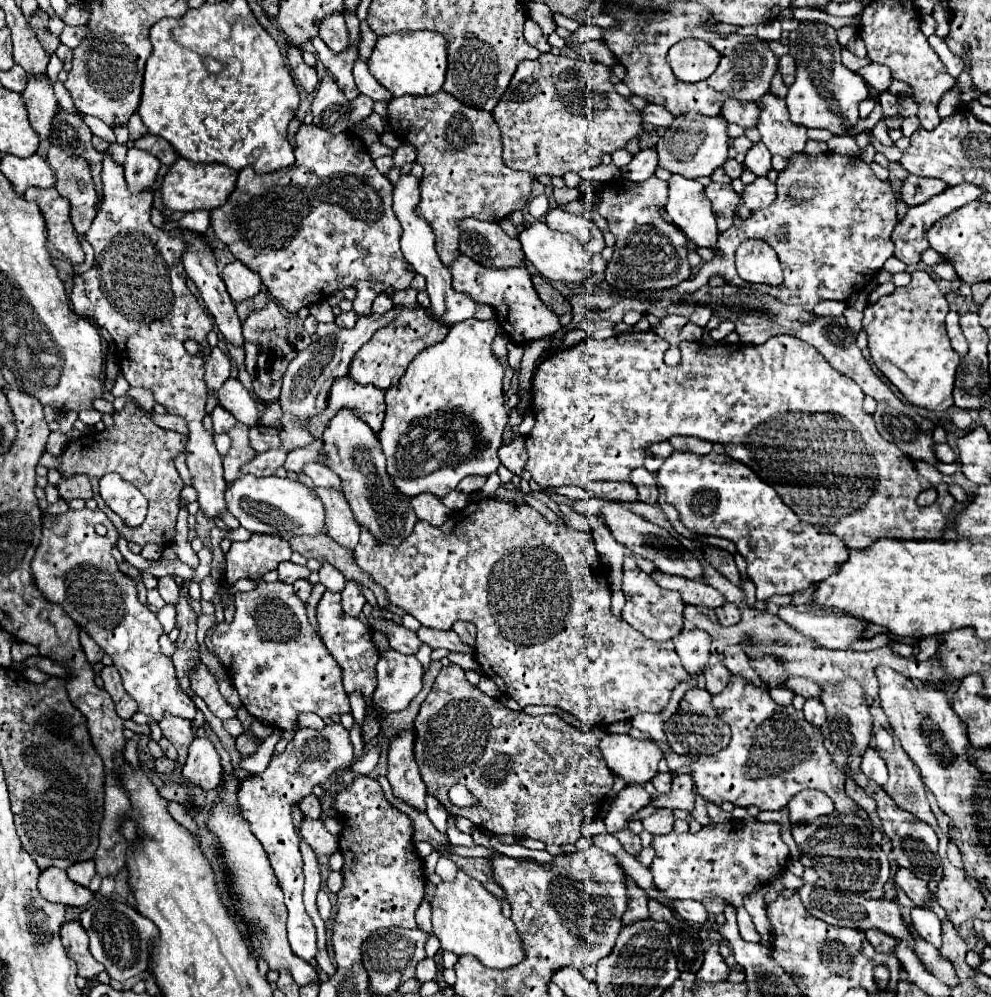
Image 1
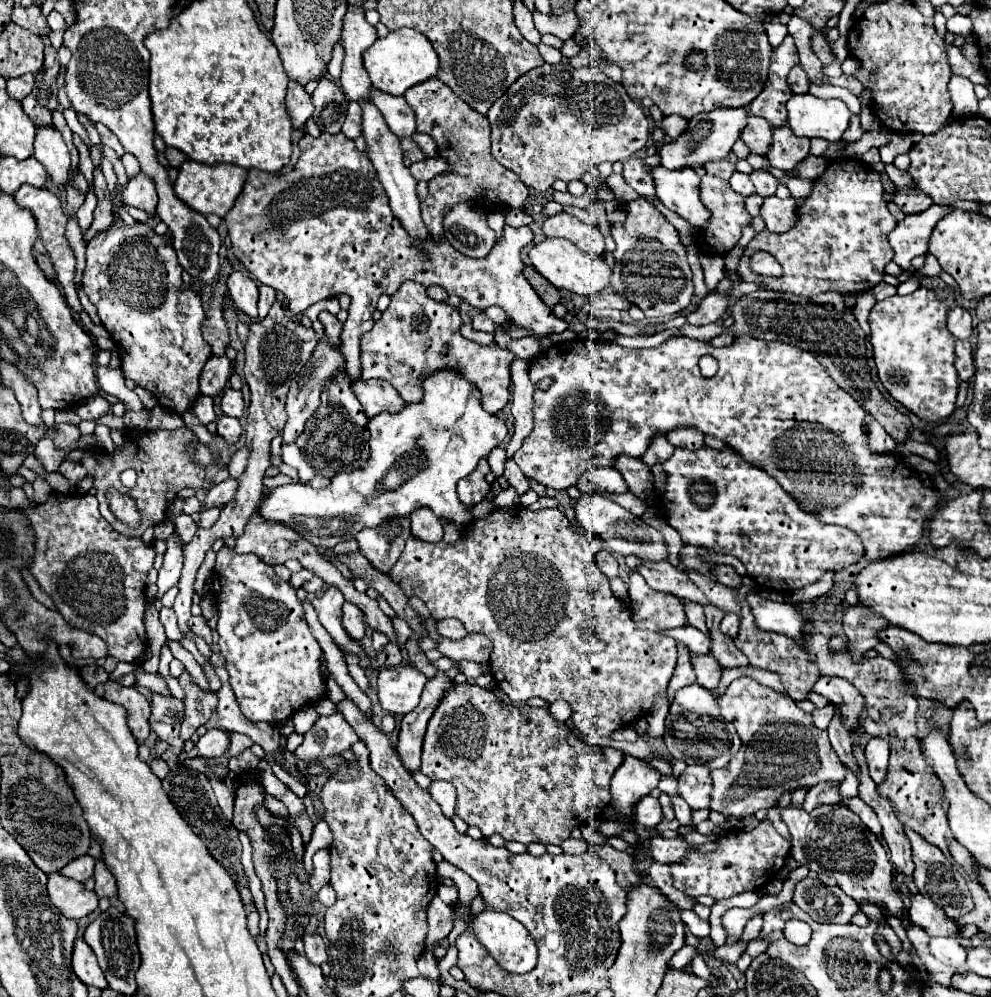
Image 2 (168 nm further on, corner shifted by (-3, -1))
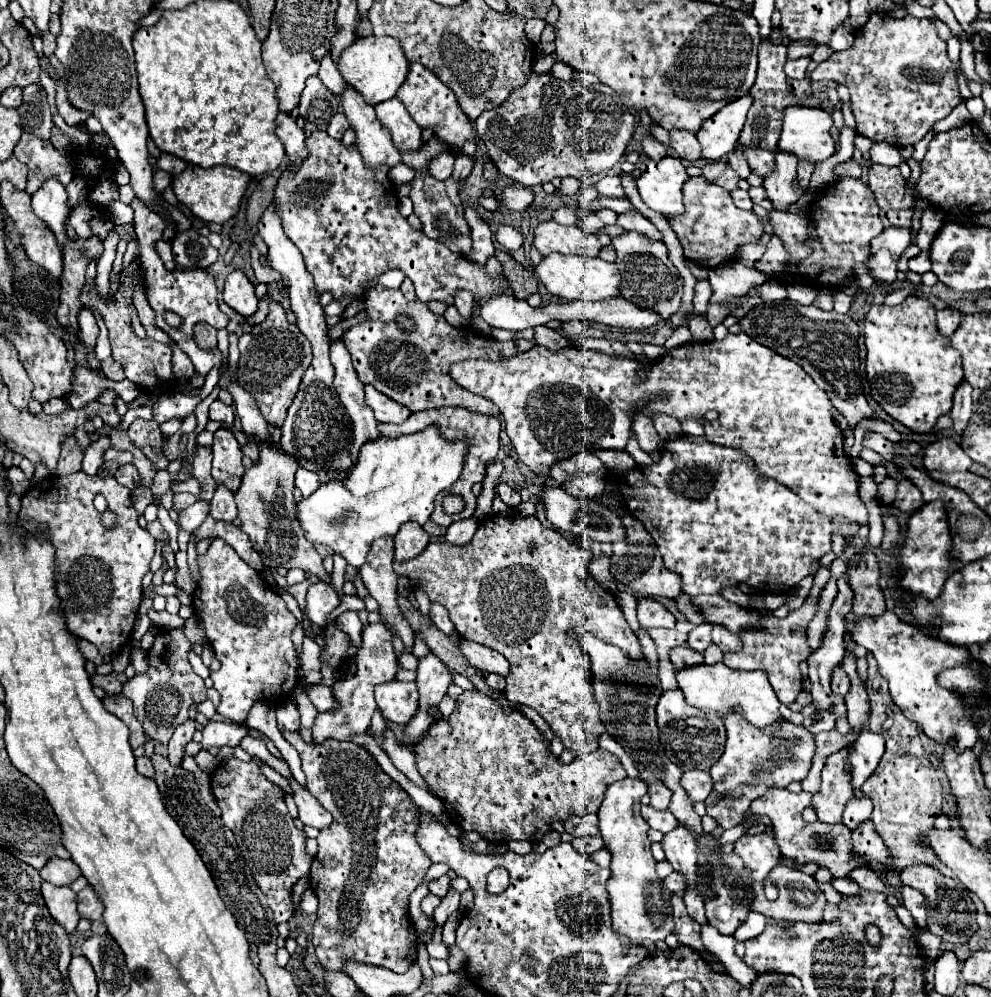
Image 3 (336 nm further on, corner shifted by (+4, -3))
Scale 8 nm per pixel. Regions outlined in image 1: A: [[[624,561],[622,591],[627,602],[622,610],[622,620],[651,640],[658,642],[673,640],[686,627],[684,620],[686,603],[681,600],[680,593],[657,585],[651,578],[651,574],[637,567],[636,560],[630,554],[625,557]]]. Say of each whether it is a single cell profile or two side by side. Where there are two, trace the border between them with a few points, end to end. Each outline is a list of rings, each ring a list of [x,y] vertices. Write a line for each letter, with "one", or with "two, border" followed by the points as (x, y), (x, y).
A: one

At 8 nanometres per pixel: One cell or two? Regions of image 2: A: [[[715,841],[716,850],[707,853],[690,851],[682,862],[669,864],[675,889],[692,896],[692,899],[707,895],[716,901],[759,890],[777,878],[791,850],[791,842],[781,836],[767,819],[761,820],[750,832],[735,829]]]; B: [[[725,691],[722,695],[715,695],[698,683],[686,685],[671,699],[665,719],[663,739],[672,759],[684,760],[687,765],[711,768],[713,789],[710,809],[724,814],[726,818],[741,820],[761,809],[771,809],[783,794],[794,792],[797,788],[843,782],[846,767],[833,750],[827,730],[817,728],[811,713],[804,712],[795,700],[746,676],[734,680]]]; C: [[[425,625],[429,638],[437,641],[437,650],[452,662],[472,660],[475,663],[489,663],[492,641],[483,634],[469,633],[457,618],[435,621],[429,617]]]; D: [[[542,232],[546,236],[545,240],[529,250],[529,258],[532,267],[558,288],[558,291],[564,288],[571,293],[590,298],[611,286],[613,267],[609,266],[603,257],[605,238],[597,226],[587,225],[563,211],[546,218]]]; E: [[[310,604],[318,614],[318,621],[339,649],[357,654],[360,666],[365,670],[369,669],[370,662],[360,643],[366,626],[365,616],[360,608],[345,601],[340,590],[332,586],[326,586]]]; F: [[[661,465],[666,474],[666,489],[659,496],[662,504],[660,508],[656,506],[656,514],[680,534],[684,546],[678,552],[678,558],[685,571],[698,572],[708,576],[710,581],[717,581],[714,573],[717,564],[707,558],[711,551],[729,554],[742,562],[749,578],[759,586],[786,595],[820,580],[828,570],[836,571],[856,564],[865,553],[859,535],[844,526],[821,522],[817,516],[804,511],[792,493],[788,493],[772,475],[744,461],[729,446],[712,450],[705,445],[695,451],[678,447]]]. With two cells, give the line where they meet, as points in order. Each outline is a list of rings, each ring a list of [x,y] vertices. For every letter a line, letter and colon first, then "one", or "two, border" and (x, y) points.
A: one
B: two, border (717, 695), (716, 702), (721, 717), (733, 725), (741, 745), (726, 765), (711, 769)
C: two, border (436, 621), (435, 629), (448, 639), (459, 639), (469, 633)
D: two, border (545, 238), (562, 237), (585, 251), (602, 256)
E: two, border (344, 600), (341, 608), (341, 625), (343, 630), (353, 640), (359, 641)
F: one

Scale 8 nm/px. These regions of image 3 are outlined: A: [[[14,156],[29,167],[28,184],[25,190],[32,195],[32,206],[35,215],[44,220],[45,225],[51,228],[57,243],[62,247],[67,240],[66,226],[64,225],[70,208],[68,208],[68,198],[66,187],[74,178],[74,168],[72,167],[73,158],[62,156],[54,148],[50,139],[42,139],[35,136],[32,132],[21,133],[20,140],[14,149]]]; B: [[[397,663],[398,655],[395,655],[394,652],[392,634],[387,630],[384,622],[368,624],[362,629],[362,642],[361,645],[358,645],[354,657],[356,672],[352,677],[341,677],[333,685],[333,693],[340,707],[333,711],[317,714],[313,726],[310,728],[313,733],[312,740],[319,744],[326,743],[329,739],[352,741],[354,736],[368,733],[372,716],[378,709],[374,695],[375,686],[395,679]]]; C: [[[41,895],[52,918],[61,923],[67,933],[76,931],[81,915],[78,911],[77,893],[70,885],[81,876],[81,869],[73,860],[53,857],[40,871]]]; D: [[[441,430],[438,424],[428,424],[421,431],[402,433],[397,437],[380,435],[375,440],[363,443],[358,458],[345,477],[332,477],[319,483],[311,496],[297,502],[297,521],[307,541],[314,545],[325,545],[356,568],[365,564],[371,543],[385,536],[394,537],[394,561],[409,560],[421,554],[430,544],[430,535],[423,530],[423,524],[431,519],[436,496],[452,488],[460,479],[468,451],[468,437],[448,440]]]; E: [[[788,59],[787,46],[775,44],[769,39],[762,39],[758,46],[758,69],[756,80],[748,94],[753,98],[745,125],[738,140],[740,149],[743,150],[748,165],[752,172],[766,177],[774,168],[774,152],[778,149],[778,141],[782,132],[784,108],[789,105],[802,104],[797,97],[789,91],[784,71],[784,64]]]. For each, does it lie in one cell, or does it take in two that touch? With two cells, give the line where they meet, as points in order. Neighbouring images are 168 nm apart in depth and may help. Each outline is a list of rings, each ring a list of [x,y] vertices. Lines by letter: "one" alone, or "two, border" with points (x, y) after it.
A: two, border (65, 185), (54, 175), (51, 175), (31, 194)
B: one
C: two, border (42, 881), (45, 880), (55, 885), (69, 886)
D: two, border (422, 525), (412, 520), (405, 522), (393, 536)
E: two, border (740, 146), (742, 144), (756, 144), (773, 152)

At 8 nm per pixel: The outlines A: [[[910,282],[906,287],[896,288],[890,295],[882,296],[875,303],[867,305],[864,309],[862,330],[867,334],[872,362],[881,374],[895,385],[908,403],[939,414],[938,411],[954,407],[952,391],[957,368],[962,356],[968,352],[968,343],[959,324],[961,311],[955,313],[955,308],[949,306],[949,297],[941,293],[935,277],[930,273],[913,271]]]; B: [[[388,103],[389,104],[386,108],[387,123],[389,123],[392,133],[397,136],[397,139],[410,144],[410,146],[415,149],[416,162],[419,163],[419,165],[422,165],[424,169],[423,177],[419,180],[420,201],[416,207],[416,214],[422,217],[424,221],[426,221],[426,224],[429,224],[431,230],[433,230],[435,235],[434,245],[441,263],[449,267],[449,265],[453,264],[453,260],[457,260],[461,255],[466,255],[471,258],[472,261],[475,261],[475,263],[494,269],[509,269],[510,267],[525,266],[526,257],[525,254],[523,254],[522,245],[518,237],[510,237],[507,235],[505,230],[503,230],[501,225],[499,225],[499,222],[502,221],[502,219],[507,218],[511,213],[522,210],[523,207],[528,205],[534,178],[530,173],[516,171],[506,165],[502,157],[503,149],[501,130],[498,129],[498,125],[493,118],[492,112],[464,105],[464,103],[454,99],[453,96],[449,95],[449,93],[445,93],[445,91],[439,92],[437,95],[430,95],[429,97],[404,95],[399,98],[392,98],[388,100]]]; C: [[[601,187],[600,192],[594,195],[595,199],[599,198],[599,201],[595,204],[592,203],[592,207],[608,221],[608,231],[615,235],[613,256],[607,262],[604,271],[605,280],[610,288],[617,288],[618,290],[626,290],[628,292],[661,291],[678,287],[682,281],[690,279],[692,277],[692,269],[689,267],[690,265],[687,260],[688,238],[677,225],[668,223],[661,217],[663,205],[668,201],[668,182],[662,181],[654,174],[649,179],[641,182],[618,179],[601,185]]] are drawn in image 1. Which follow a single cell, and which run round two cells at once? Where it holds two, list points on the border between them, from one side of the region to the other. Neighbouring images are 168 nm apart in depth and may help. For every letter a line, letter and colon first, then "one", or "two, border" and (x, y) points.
A: two, border (952, 308), (945, 316), (946, 334), (951, 345), (962, 355)
B: two, border (498, 222), (473, 216), (466, 217), (459, 224), (461, 233), (458, 249), (462, 254)
C: one

